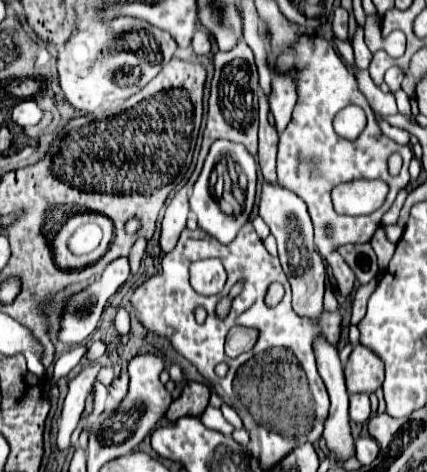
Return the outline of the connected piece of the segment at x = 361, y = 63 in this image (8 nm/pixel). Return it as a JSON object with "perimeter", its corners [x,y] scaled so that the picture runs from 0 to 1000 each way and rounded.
{"perimeter":[[[836,53],[836,61],[831,61],[822,95],[827,95],[827,108],[831,108],[831,138],[841,146],[859,146],[864,129],[869,129],[869,108],[859,104],[859,95],[850,87],[850,57],[845,53]]]}

